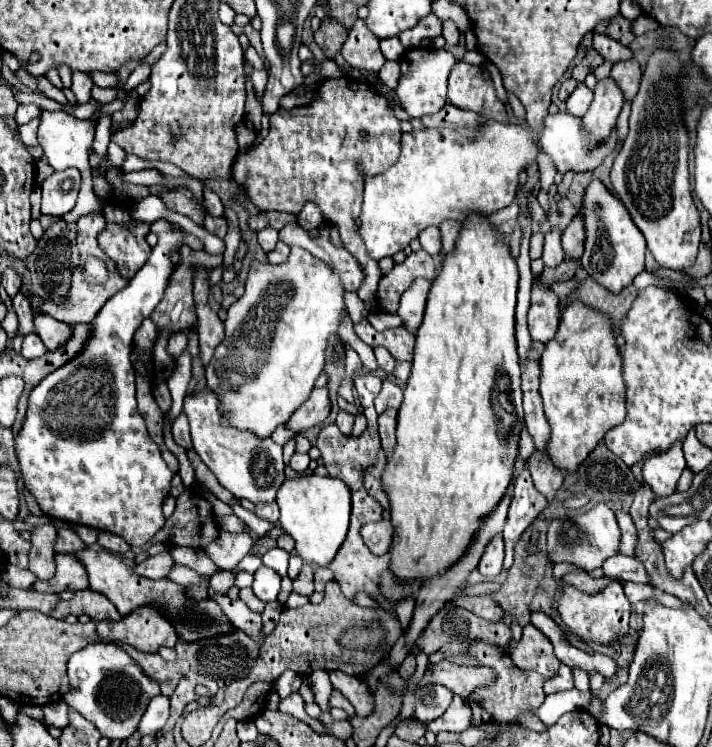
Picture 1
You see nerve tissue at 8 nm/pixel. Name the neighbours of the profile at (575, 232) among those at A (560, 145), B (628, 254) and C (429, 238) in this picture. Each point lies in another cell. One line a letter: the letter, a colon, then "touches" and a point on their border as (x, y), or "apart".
A: apart
B: touches (585, 232)
C: apart

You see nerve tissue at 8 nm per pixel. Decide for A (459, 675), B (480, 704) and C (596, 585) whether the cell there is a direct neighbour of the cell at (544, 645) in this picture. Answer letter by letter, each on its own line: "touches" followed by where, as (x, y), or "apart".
A: apart
B: touches (526, 669)
C: apart

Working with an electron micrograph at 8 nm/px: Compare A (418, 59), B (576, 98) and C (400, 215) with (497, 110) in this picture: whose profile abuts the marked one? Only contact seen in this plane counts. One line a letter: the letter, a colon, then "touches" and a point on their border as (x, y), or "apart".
A: touches (447, 81)
B: apart
C: touches (495, 121)

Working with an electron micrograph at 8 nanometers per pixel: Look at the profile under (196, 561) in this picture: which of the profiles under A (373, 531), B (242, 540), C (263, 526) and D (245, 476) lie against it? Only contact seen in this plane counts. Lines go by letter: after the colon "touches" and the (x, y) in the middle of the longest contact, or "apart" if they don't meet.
A: apart
B: touches (211, 559)
C: apart
D: apart

